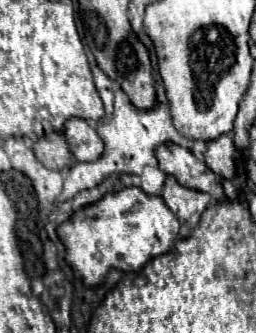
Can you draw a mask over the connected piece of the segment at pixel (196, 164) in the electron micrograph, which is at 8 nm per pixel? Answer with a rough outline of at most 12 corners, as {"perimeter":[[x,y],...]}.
{"perimeter":[[156,148],[158,168],[182,186],[226,198],[218,176],[188,148]]}

